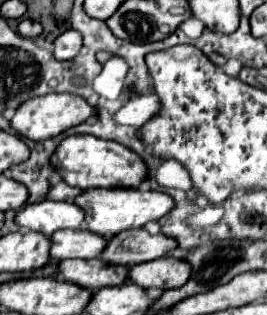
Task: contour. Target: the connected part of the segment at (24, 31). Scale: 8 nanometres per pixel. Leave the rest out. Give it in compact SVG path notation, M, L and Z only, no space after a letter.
M24 19L24 21L20 21L18 31L20 31L22 37L32 37L32 39L34 39L34 37L38 37L38 35L42 33L42 27L40 27L40 23L36 23L36 21Z

